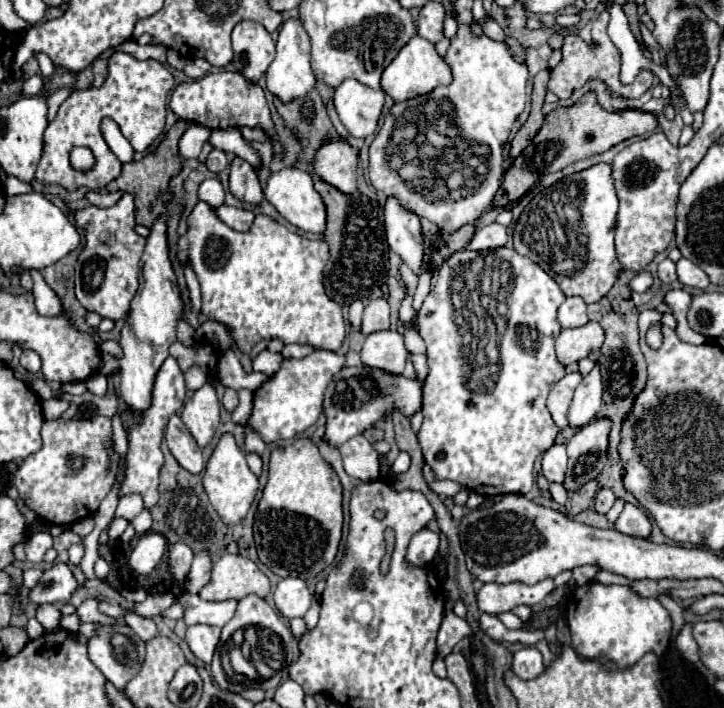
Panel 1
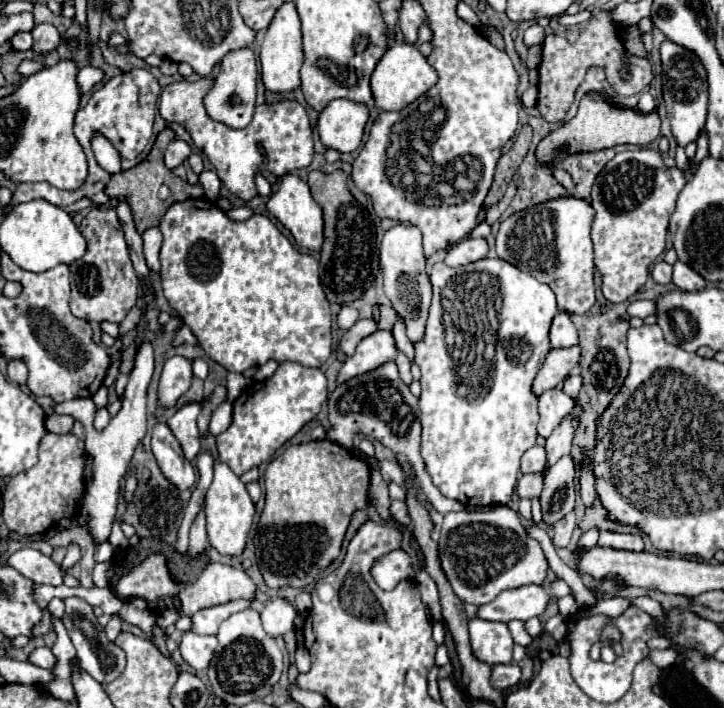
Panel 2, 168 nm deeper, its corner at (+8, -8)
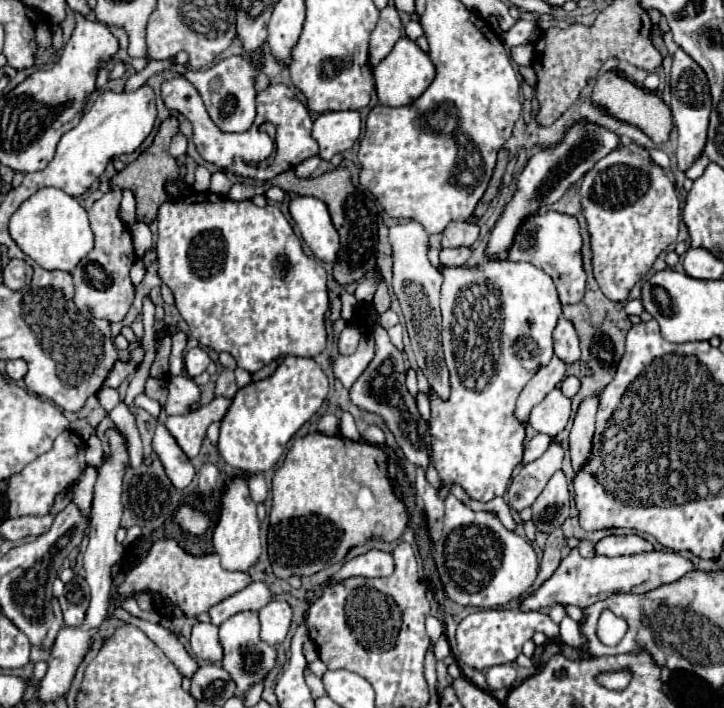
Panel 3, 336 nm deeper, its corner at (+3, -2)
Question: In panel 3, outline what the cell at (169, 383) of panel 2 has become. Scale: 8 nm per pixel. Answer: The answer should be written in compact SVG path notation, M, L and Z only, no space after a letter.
M198 346L190 348L184 356L184 366L186 366L186 372L190 378L200 376L208 368L208 364L210 364L210 356L204 348L198 348Z

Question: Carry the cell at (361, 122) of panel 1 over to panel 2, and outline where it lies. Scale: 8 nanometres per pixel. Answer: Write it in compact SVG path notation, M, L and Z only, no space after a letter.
M333 100L319 114L317 132L325 148L333 148L337 152L353 152L363 140L367 120L367 106L353 104L351 100Z

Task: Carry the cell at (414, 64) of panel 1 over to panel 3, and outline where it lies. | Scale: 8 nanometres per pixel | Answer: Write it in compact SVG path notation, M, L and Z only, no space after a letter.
M400 38L392 52L374 66L374 82L376 82L376 94L380 104L384 106L408 106L412 104L434 80L436 68L426 52L420 50L420 46L410 38Z

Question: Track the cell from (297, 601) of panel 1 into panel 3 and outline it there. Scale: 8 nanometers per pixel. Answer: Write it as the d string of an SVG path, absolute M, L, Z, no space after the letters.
M274 598L262 610L258 610L258 616L262 622L262 630L260 630L262 640L266 640L272 646L284 642L288 628L290 628L290 622L292 622L290 604Z

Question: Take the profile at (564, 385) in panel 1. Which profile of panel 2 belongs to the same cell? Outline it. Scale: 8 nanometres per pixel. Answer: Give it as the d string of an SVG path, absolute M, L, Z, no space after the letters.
M553 388L539 396L539 424L537 434L547 438L555 426L563 422L563 418L573 410L573 400L565 396L561 388Z

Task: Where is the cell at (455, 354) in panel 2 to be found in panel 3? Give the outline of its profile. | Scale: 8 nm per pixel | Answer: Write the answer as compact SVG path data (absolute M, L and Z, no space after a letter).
M434 248L428 258L444 276L442 346L450 370L450 398L442 400L430 390L432 464L442 482L460 484L470 498L488 502L506 494L512 472L522 462L526 426L516 418L514 406L522 388L554 354L552 330L562 304L552 278L532 264L490 260L472 268L448 268L438 262Z

